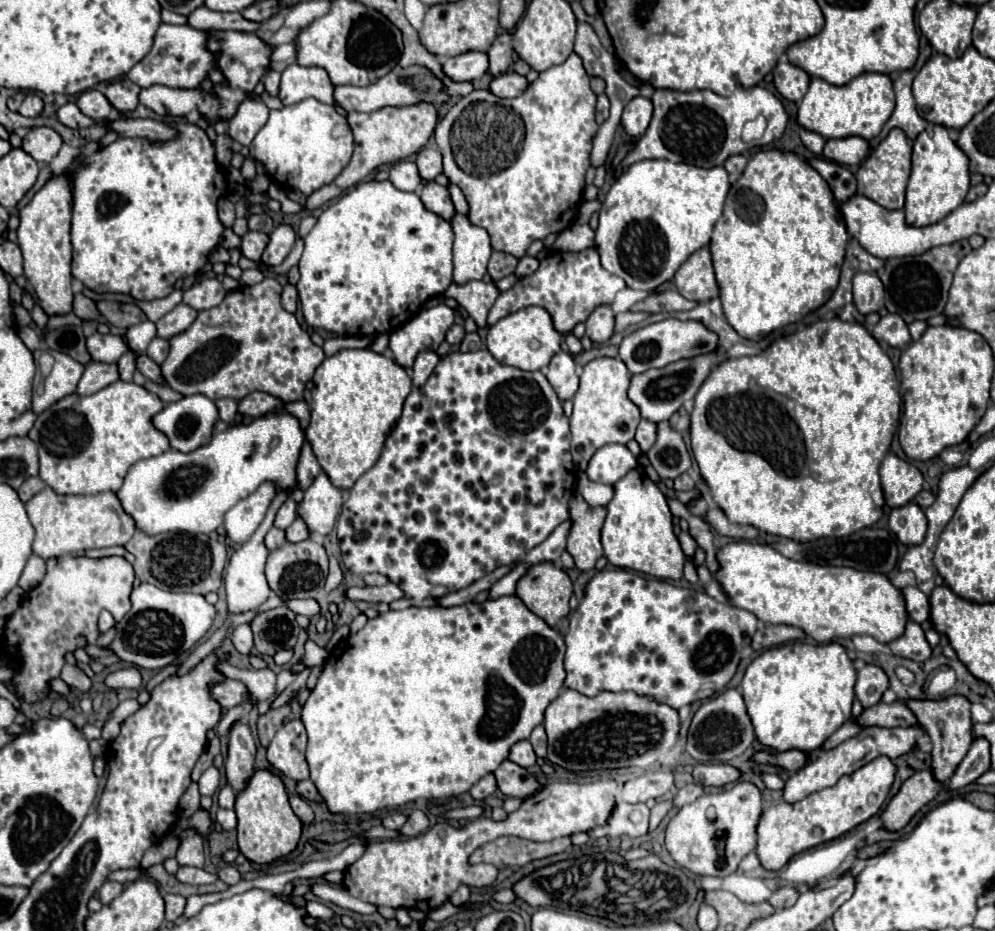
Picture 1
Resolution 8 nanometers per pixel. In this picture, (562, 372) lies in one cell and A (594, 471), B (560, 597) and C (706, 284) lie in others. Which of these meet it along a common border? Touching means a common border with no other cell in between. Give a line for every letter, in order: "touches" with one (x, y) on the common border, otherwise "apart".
A: apart
B: apart
C: apart

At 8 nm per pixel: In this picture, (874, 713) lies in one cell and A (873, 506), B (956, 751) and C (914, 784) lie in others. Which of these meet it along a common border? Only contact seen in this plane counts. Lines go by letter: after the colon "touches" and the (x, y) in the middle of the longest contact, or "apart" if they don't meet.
A: apart
B: touches (911, 711)
C: apart

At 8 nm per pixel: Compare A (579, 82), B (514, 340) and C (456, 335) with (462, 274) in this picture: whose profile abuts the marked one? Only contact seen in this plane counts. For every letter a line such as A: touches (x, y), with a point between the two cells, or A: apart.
A: touches (484, 228)
B: apart
C: apart

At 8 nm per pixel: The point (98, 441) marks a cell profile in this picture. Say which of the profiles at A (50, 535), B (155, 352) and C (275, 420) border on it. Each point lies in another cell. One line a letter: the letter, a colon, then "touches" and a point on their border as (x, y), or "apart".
A: touches (77, 494)
B: apart
C: touches (137, 461)

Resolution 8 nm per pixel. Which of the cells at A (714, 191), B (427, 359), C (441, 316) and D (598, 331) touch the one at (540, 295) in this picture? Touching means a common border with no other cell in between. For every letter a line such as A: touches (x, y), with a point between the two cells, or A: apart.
A: touches (607, 269)
B: apart
C: apart
D: touches (595, 307)

